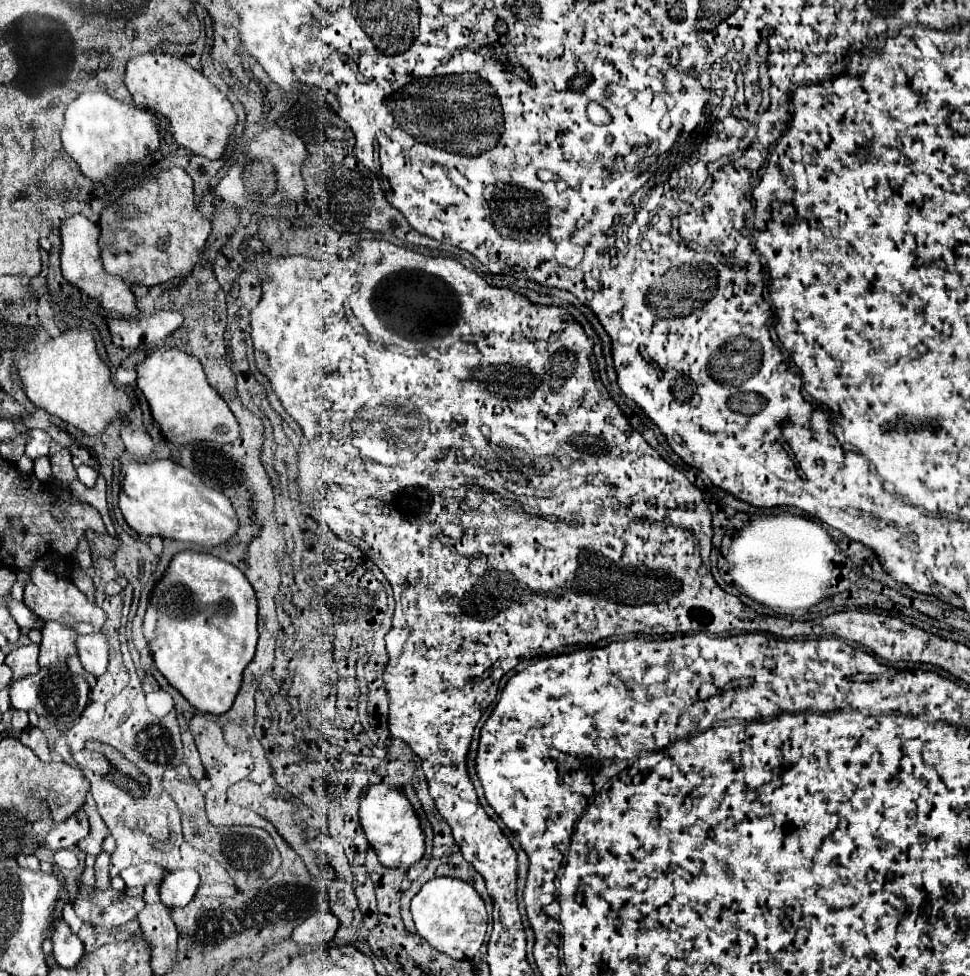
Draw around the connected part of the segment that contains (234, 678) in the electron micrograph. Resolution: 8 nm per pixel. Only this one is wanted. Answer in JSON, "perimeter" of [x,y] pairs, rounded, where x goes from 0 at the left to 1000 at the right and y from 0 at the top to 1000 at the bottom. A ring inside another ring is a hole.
{"perimeter":[[[182,567],[158,603],[147,651],[164,690],[205,728],[230,733],[248,704],[248,690],[263,671],[265,614],[255,591],[215,567]]]}

